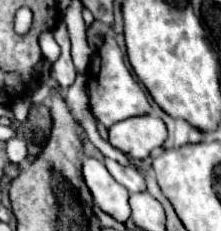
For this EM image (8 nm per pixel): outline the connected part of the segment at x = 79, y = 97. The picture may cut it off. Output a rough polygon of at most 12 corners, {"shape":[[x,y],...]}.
{"shape":[[78,74],[66,90],[74,118],[84,126],[90,142],[112,160],[128,162],[96,130],[94,116],[88,112],[86,76]]}

